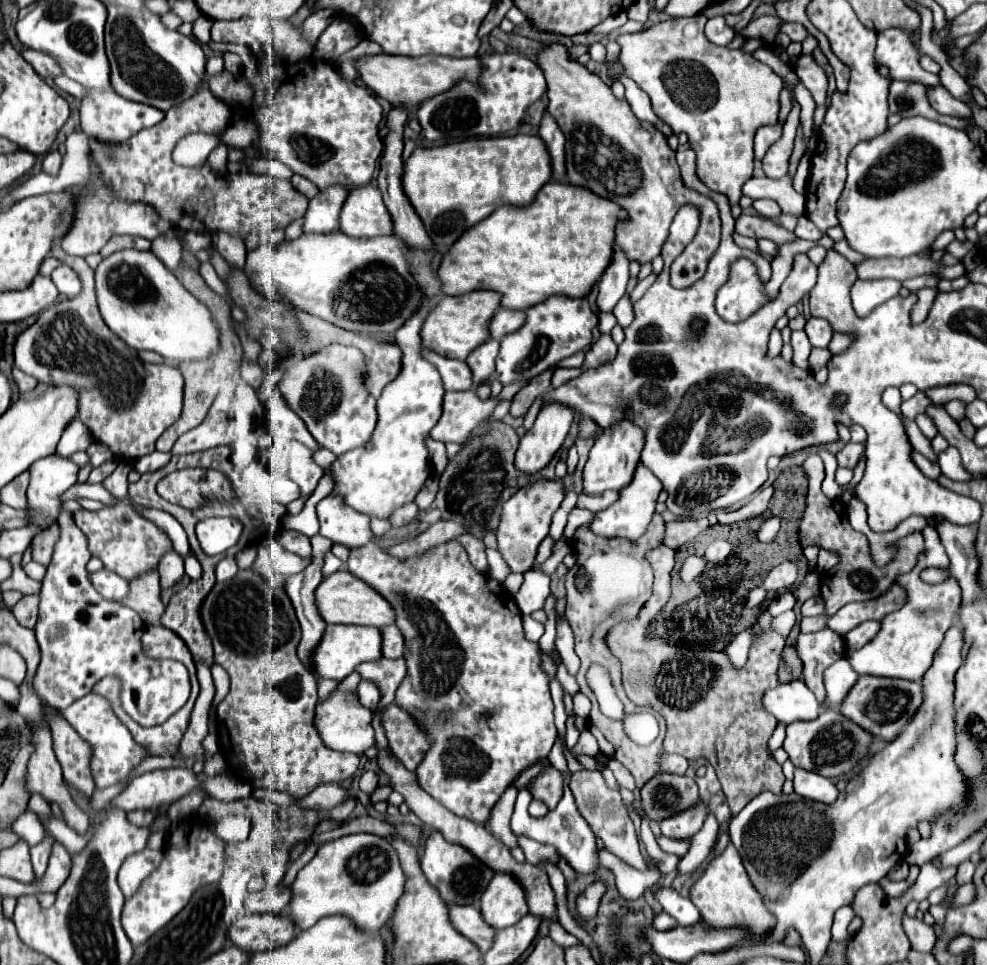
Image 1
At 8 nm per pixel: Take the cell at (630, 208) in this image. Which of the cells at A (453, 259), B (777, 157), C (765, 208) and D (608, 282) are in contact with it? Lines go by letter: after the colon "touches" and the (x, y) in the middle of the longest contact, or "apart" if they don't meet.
A: touches (605, 199)
B: apart
C: apart
D: touches (623, 249)

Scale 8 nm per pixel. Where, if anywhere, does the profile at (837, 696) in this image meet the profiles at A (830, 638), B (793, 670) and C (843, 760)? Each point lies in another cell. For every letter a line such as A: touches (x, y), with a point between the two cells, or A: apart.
A: touches (823, 680)
B: apart
C: touches (830, 708)

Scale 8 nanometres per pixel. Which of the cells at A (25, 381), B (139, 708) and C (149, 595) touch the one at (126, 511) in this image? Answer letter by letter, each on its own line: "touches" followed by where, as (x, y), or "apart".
A: apart
B: touches (82, 532)
C: touches (143, 573)

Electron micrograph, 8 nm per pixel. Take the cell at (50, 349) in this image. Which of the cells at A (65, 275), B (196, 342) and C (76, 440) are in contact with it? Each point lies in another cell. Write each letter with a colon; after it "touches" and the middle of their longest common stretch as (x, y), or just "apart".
A: touches (78, 278)
B: touches (104, 320)
C: touches (87, 427)

